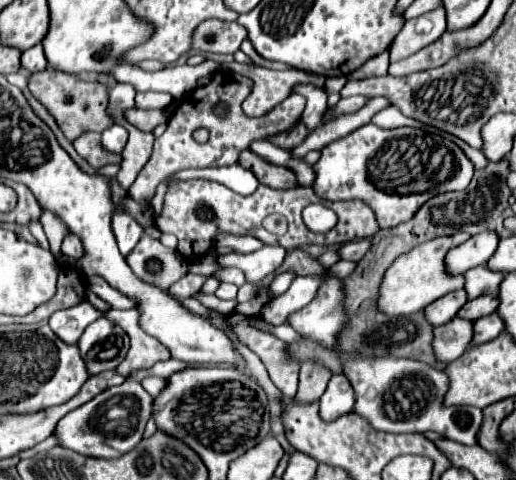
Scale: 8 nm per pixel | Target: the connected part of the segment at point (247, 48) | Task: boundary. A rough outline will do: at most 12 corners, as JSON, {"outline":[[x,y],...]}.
{"outline":[[249,40],[241,44],[241,50],[259,66],[283,70],[287,66],[265,60],[255,52]]}

